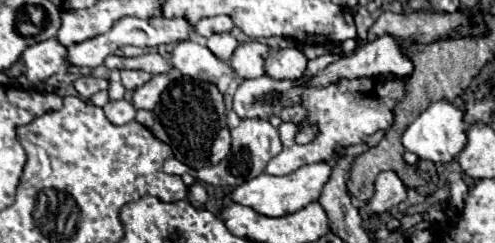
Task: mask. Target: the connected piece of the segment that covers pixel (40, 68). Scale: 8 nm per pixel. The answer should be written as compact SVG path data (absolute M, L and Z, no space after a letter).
M55 38L39 42L35 46L27 46L25 52L21 54L21 58L25 62L25 74L27 74L29 82L35 86L35 84L47 80L49 76L53 76L55 72L59 72L65 52L67 50L63 46L59 46L59 42L55 42Z

